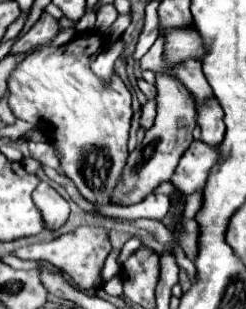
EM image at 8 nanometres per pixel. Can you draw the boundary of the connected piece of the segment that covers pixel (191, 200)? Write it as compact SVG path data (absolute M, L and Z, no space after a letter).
M201 191L193 193L191 197L187 197L187 205L185 205L185 217L193 219L193 217L195 217L195 213L199 211L199 207L201 207Z

